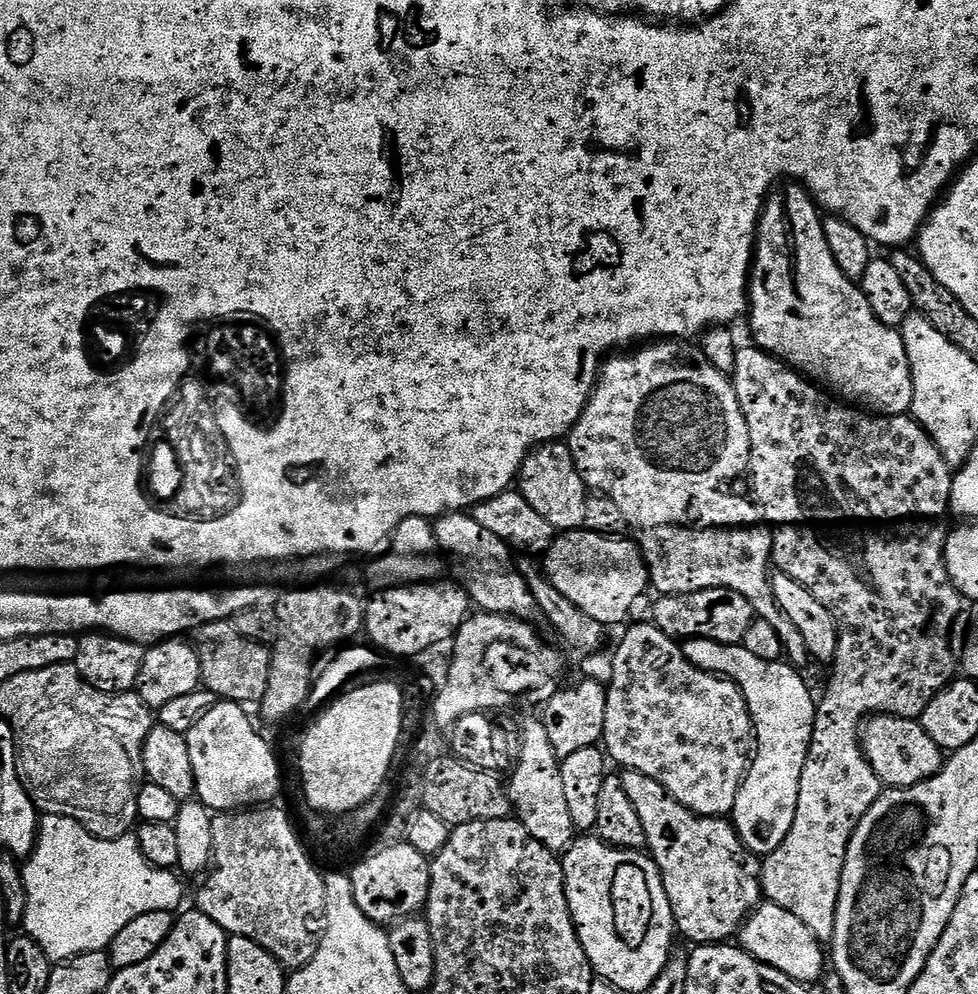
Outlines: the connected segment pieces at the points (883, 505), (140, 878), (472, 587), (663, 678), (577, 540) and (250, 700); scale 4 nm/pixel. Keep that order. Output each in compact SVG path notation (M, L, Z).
M737 347L736 361L730 379L742 414L746 418L746 426L750 430L750 450L752 451L750 477L752 476L752 488L756 491L754 500L763 519L772 527L772 564L775 571L785 572L787 576L794 578L794 582L806 586L806 590L810 590L810 594L814 594L814 598L818 598L818 602L822 602L822 606L826 606L826 610L830 610L836 623L836 659L831 665L831 668L833 667L832 685L825 690L824 697L819 697L816 706L816 721L812 731L808 761L806 766L802 766L802 782L798 786L798 810L794 814L794 826L790 826L790 834L786 834L782 846L778 846L778 850L774 850L769 856L763 857L760 869L762 892L767 903L782 906L782 910L790 910L790 914L794 914L794 918L800 919L814 933L817 940L828 942L836 932L834 922L840 893L840 879L842 878L842 866L846 862L846 850L850 846L850 838L854 834L858 822L862 822L866 810L870 810L870 806L874 806L874 802L880 797L882 791L878 774L874 774L870 762L864 757L860 737L862 725L873 716L901 716L907 720L917 719L926 710L926 706L930 706L932 699L943 688L948 687L954 679L954 673L952 673L952 668L954 672L954 652L950 647L950 637L952 627L955 626L962 611L962 597L958 589L952 585L952 579L948 576L944 561L944 547L950 531L950 524L946 517L949 515L952 502L954 468L953 465L946 462L946 458L942 458L942 450L938 450L938 446L932 441L927 430L911 415L877 416L867 410L861 410L835 395L827 396L823 392L823 390L825 391L823 387L817 386L796 369L789 368L784 361L776 359L763 348Z
M44 814L39 817L36 849L23 861L22 871L26 886L23 931L42 946L46 958L53 962L72 960L87 952L103 952L112 945L118 930L134 922L134 918L142 918L142 914L150 914L150 910L175 913L184 900L181 877L167 868L150 866L150 862L142 858L135 835L103 840L86 831L76 820L65 816Z
M467 511L449 512L439 517L435 521L434 531L437 545L445 553L448 551L452 555L452 560L460 571L459 583L468 593L469 601L475 607L477 604L481 613L506 616L525 622L531 621L532 615L537 615L534 594L530 594L530 586L520 572L517 557L507 542L498 538L498 534L490 534L490 530L486 530Z
M631 624L623 629L624 637L612 656L612 681L606 684L608 697L602 744L607 759L621 764L621 769L654 778L654 782L661 784L679 804L700 816L727 817L734 806L734 798L738 798L754 748L752 719L744 696L732 681L695 668L684 656L683 647L662 634L655 624Z
M587 530L557 535L556 541L549 546L543 557L542 571L554 586L554 590L558 590L558 594L570 598L570 602L574 602L574 606L578 606L582 614L590 614L590 618L606 626L620 623L623 625L629 619L627 616L631 614L632 607L639 602L640 595L650 588L648 565L644 562L644 555L631 539L603 536Z
M231 619L215 620L195 629L194 647L200 663L200 683L213 697L241 706L259 705L266 694L272 669L272 654L265 645L242 638Z

